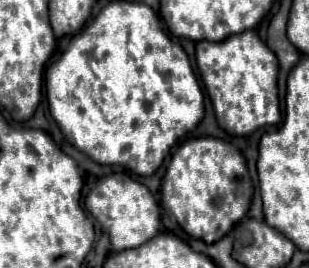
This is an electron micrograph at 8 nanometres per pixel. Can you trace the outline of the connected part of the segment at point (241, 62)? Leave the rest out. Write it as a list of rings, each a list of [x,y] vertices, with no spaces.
[[[256,31],[230,35],[224,41],[196,43],[196,63],[212,101],[218,125],[230,135],[250,135],[262,125],[280,121],[278,103],[278,61],[272,49],[258,37]]]

